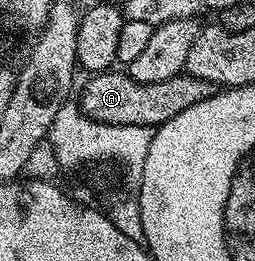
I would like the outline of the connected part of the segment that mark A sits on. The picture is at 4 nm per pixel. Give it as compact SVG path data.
M98 72L90 76L81 93L81 99L79 98L79 106L84 114L105 124L143 125L156 128L173 120L191 105L197 105L199 101L216 95L219 90L216 84L195 78L188 73L167 78L165 81L139 82L126 72L115 72Z

